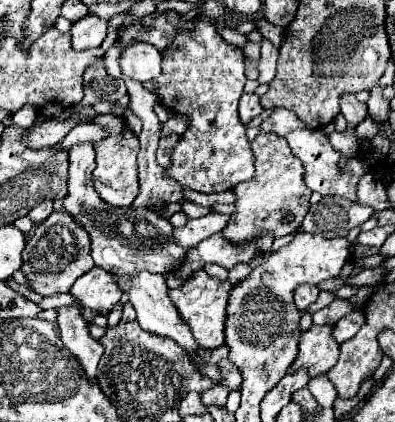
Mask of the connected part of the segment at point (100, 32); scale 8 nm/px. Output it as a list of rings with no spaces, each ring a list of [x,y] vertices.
[[[85,16],[71,28],[71,44],[75,50],[99,48],[107,38],[107,20],[99,16]]]

